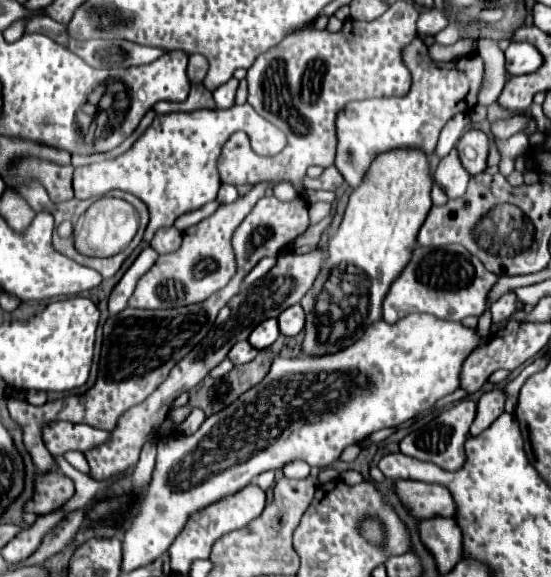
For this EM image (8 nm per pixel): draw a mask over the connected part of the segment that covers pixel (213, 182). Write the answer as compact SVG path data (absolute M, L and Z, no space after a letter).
M247 103L231 109L199 109L191 113L157 115L127 153L111 161L77 167L73 175L75 197L89 199L91 195L105 195L113 189L133 193L149 209L149 225L143 235L143 241L149 243L159 227L171 227L179 215L215 201L221 187L217 171L219 153L227 143L227 137L237 131L247 133L253 150L259 155L277 155L287 143L285 135L259 117Z

